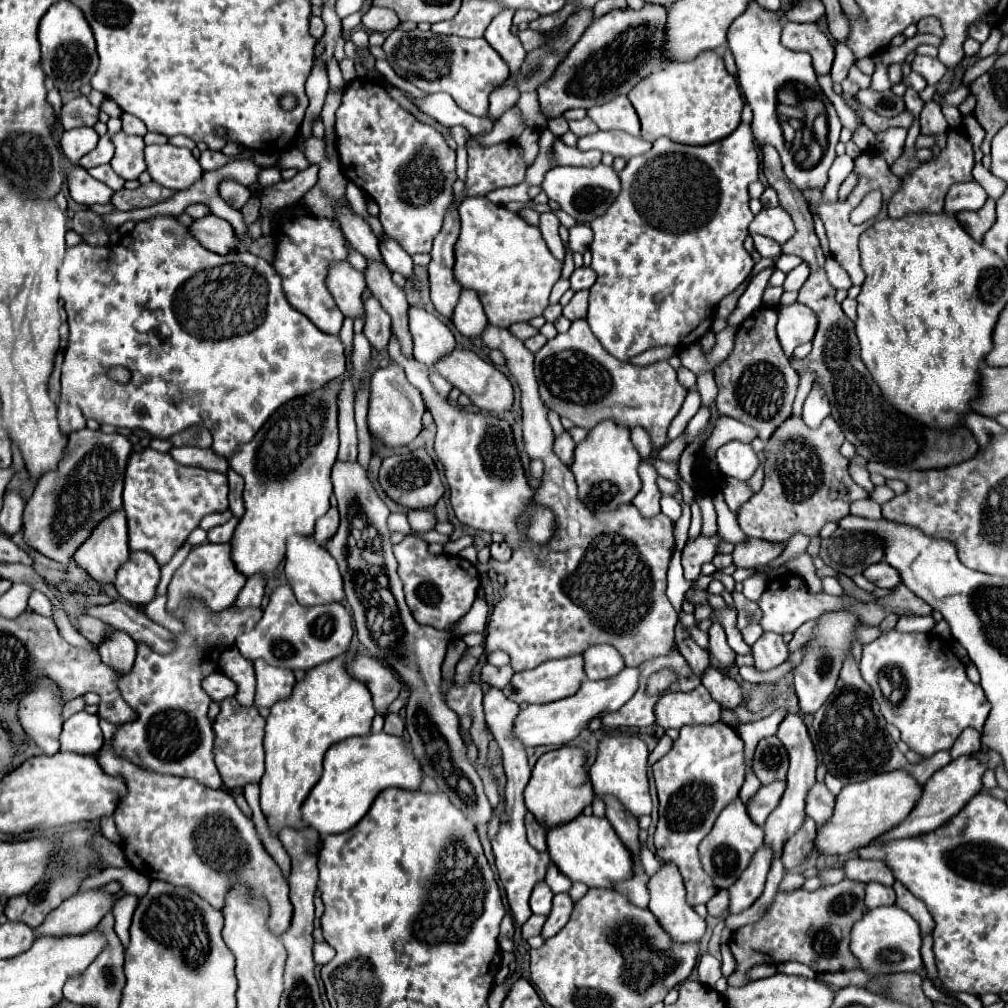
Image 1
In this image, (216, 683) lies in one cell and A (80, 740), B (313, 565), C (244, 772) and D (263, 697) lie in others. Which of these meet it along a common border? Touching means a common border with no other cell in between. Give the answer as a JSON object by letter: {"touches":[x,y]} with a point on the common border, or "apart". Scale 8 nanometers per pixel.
{"A":"apart","B":"apart","C":{"touches":[226,698]},"D":"apart"}

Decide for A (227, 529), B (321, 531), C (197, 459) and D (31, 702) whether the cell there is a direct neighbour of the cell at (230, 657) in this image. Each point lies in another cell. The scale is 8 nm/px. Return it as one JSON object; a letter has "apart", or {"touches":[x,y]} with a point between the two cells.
{"A":"apart","B":"apart","C":"apart","D":"apart"}

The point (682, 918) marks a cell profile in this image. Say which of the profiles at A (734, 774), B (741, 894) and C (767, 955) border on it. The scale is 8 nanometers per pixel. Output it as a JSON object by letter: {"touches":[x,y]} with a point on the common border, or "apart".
{"A":{"touches":[682,881]},"B":"apart","C":"apart"}

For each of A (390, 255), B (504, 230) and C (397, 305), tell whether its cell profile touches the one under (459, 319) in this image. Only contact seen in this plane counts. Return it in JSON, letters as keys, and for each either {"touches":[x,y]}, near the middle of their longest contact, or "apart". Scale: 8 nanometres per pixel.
{"A":"apart","B":{"touches":[479,302]},"C":"apart"}

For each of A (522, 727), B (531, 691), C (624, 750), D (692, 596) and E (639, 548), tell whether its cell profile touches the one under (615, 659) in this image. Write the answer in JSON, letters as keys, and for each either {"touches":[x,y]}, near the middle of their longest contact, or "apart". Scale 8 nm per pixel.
{"A":{"touches":[607,677]},"B":{"touches":[582,666]},"C":"apart","D":"apart","E":{"touches":[611,646]}}

